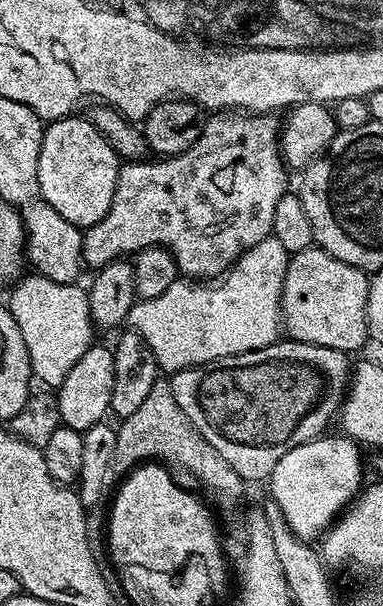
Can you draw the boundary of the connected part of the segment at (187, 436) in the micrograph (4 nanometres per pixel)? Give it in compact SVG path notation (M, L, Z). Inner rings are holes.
M159 378L144 399L142 405L131 416L122 419L116 427L116 445L109 454L108 467L105 469L107 487L113 488L121 484L123 478L131 472L132 468L141 463L162 462L171 464L185 470L194 478L205 484L209 489L219 493L219 500L225 504L227 511L233 511L245 488L246 483L221 457L209 442L189 421L177 400L173 397L170 381Z

